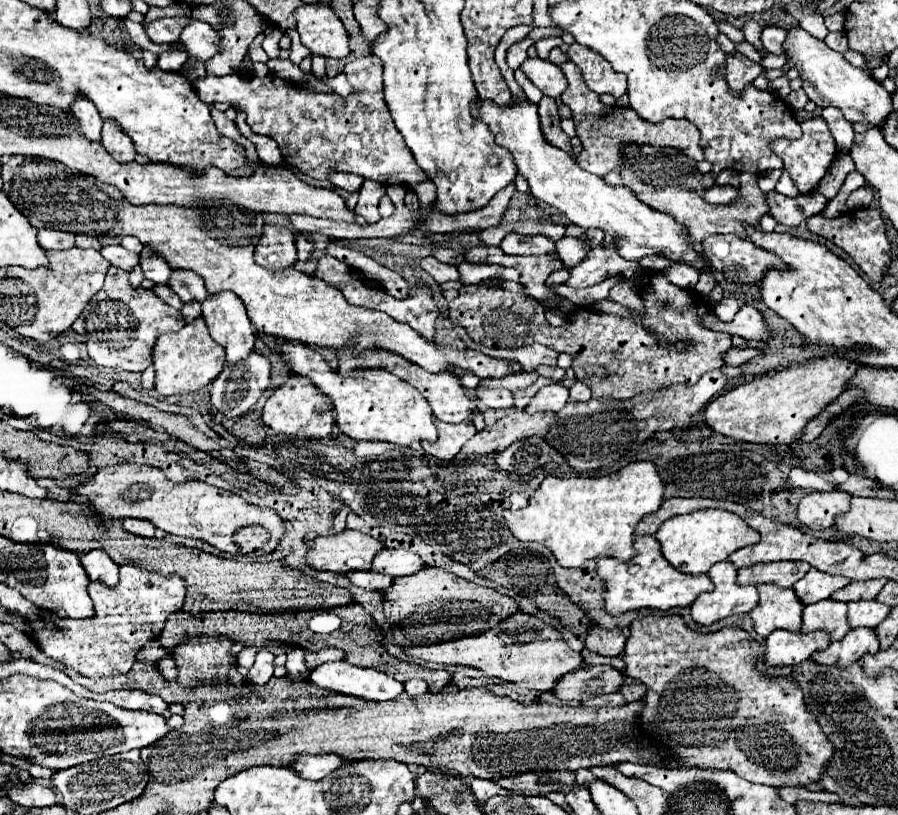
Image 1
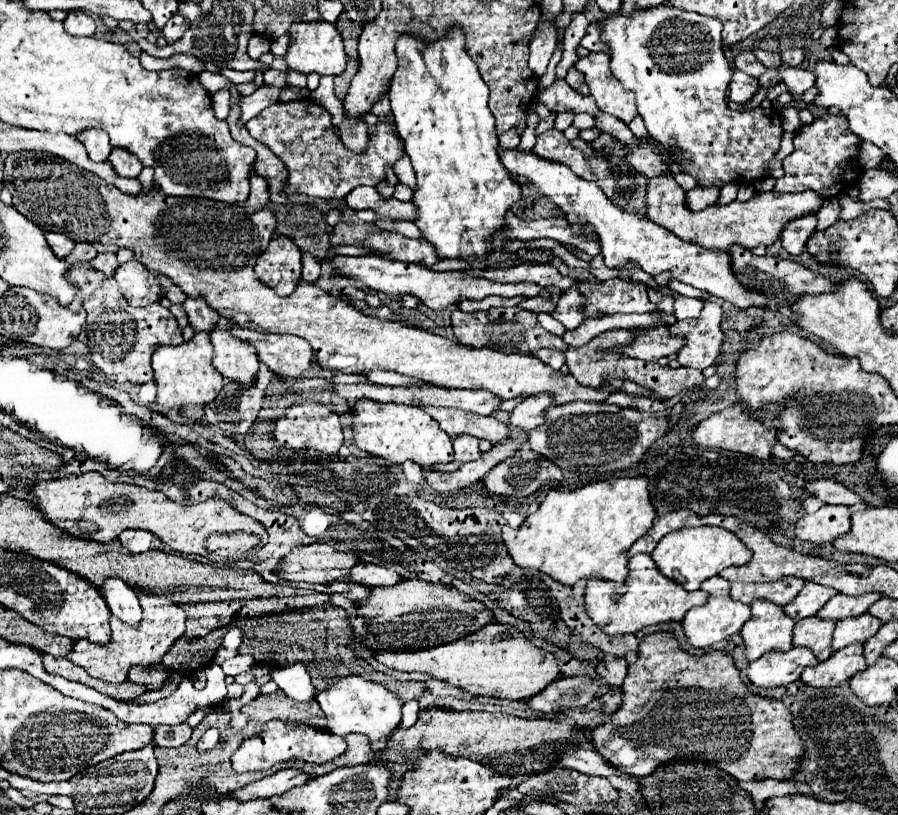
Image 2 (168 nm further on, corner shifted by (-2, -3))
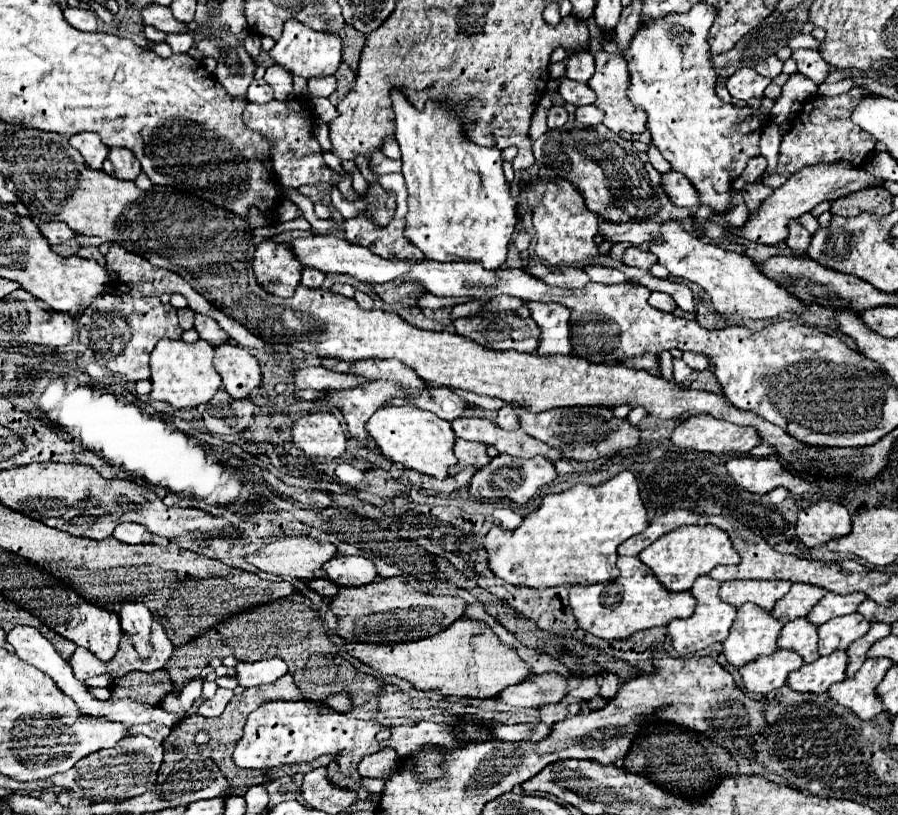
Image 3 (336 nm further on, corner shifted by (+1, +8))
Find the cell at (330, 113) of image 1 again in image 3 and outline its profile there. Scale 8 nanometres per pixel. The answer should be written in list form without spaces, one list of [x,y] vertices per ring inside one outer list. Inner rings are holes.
[[[287,99],[287,101],[269,101],[269,103],[247,103],[243,111],[243,123],[261,133],[263,139],[271,145],[271,165],[281,185],[285,187],[301,187],[301,185],[315,185],[315,183],[329,183],[337,185],[345,175],[339,171],[333,171],[323,161],[323,149],[319,147],[315,133],[313,133],[313,113],[309,107],[299,99]]]

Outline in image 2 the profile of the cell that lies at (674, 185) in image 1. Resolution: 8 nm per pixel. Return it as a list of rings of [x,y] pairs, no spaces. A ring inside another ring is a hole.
[[[658,176],[648,182],[648,194],[646,194],[646,214],[652,222],[668,228],[682,240],[700,244],[708,250],[728,250],[732,244],[738,244],[742,248],[754,248],[754,246],[772,246],[784,226],[800,216],[816,214],[822,206],[822,196],[814,190],[798,192],[798,194],[778,194],[778,192],[762,192],[754,194],[748,202],[732,202],[730,206],[708,206],[700,212],[688,212],[688,206],[684,204],[684,190],[674,182],[672,176]]]

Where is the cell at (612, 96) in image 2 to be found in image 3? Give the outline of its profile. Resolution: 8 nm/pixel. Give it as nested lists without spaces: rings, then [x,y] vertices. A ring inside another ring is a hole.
[[[603,49],[593,53],[593,57],[595,57],[595,73],[593,73],[593,77],[589,79],[587,85],[597,93],[595,105],[605,111],[603,125],[609,127],[613,133],[619,133],[619,131],[641,133],[641,131],[645,131],[645,123],[647,123],[645,111],[631,105],[631,101],[629,101],[629,97],[625,93],[627,85],[629,85],[629,73],[627,73],[625,59],[619,53],[605,53]]]

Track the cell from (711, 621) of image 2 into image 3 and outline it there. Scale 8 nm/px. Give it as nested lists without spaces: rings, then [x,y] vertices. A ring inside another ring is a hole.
[[[709,575],[697,577],[697,581],[691,587],[691,593],[697,597],[695,613],[691,617],[687,617],[687,619],[677,619],[677,621],[667,625],[667,631],[669,631],[669,635],[673,639],[673,647],[677,649],[679,655],[691,655],[691,653],[695,653],[699,649],[705,649],[707,645],[711,645],[715,641],[725,641],[727,639],[729,627],[737,617],[735,615],[737,609],[733,605],[721,601],[719,587],[721,587],[721,583],[713,581],[713,577],[709,577]]]

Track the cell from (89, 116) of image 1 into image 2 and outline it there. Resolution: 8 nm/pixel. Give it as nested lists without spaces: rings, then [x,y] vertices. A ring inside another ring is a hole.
[[[92,128],[88,132],[82,132],[78,136],[78,140],[84,144],[88,156],[94,160],[94,162],[104,162],[108,160],[110,156],[110,142],[108,142],[108,134],[104,130],[98,130],[98,128]]]

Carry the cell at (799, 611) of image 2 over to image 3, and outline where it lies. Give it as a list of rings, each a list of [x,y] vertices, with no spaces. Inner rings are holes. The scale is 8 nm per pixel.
[[[793,583],[791,591],[777,601],[777,605],[773,607],[771,615],[777,617],[779,621],[787,623],[791,619],[797,617],[805,617],[813,605],[825,595],[827,591],[817,587],[817,585],[805,585],[805,583]]]

